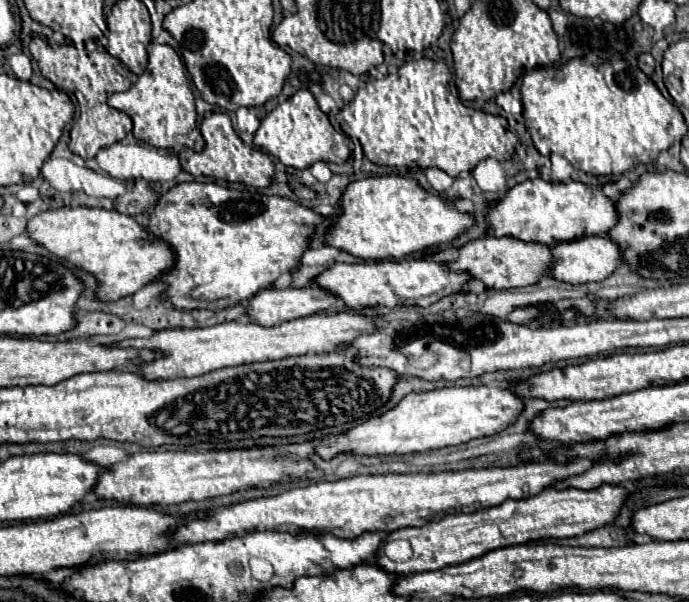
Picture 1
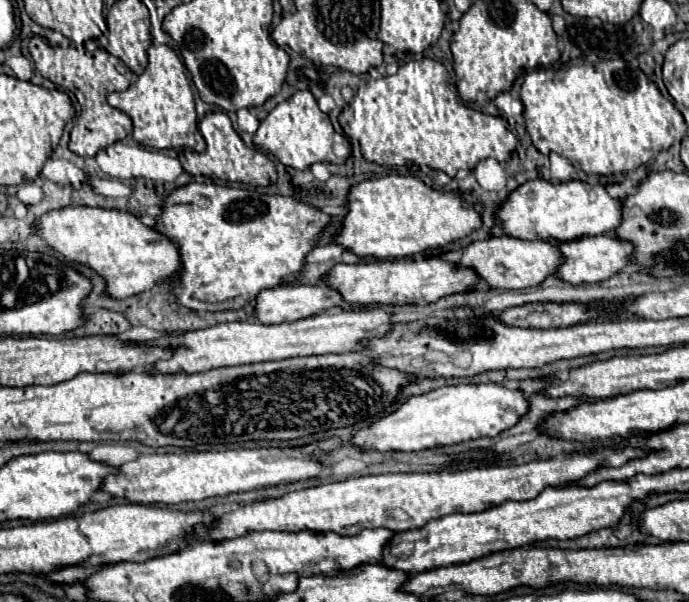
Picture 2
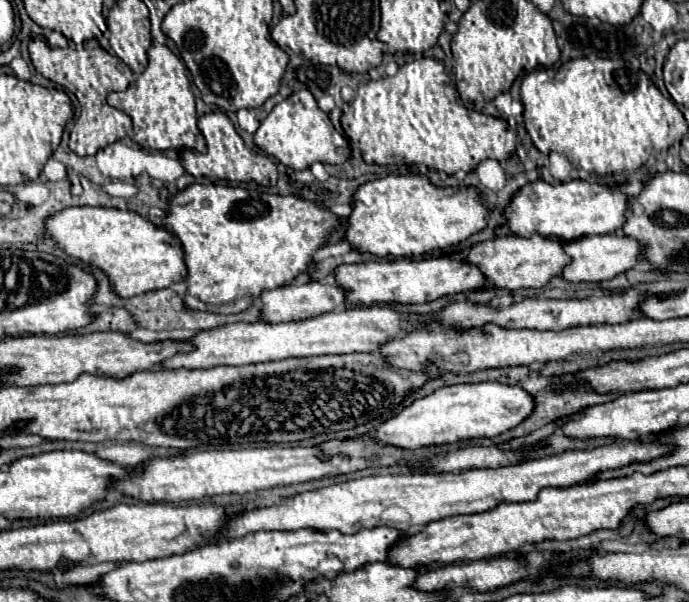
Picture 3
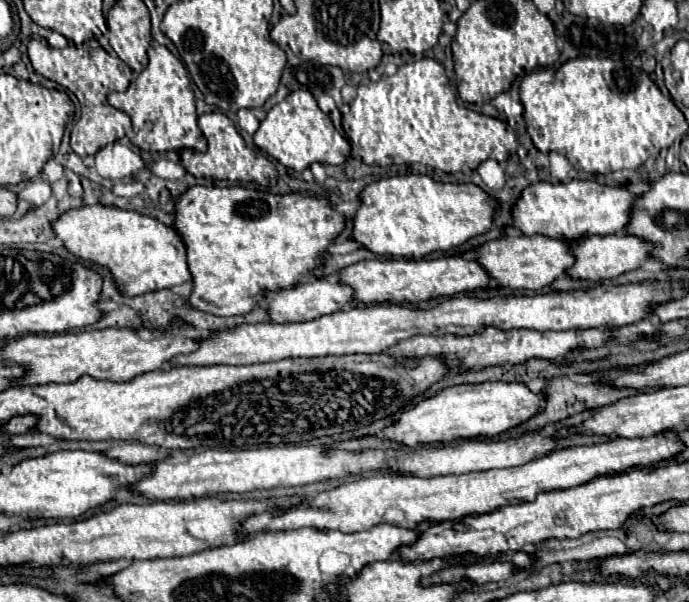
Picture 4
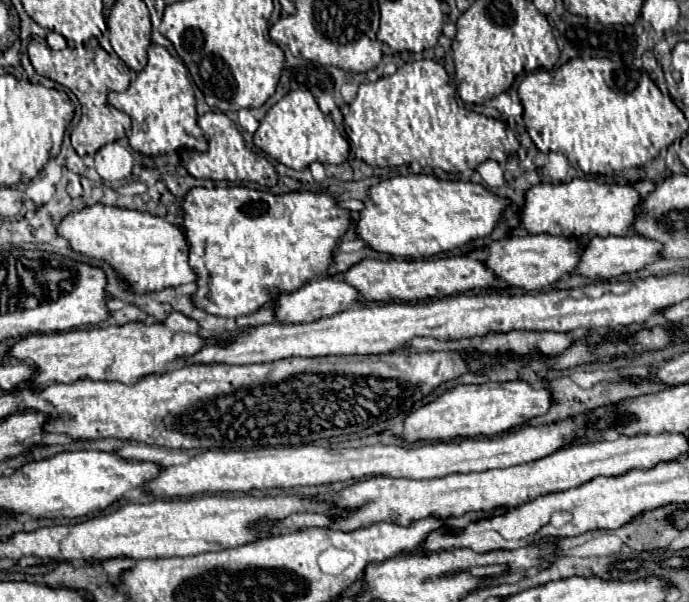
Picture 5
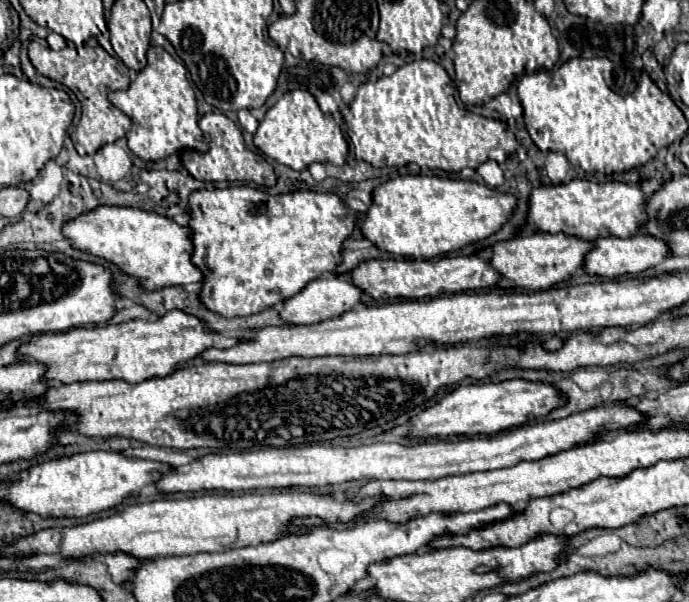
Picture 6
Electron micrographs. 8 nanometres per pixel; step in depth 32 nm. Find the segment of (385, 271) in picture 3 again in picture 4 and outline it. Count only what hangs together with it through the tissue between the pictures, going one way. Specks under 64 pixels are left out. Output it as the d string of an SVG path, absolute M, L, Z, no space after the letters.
M442 256L434 260L366 260L340 270L340 282L354 290L352 300L362 304L418 304L440 296L454 296L486 288L490 276L478 262L462 256Z

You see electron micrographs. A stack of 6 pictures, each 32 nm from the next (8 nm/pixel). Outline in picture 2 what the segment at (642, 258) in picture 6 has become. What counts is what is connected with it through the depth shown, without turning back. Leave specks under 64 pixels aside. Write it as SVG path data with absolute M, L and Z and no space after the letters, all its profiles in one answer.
M604 234L604 236L586 236L580 240L562 242L558 246L558 250L560 250L564 262L558 266L556 276L570 284L586 284L586 282L602 282L602 280L610 278L612 274L616 274L626 264L630 264L628 254L632 252L632 244L620 242L612 234Z

